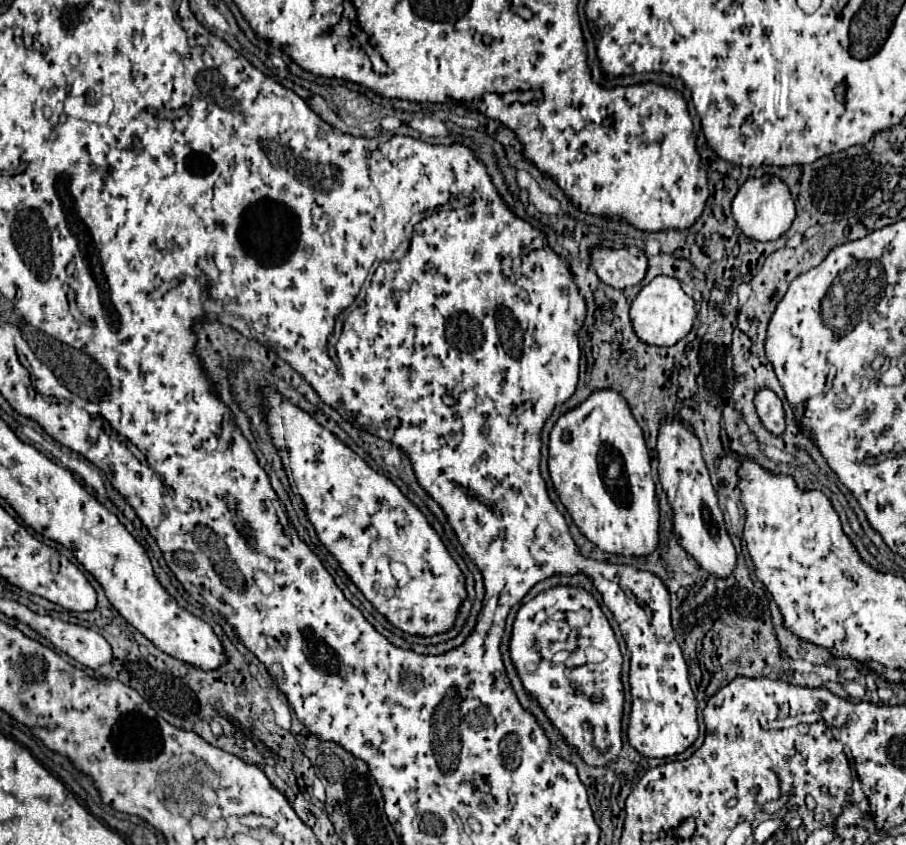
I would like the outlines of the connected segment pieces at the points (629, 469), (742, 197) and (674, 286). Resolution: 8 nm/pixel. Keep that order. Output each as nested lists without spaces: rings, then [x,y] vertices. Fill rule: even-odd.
[[[597,389],[593,391],[581,405],[577,405],[575,409],[563,413],[551,433],[549,433],[549,473],[551,473],[551,479],[553,479],[553,485],[555,485],[555,491],[561,499],[561,503],[567,507],[567,511],[571,513],[575,525],[581,529],[581,533],[585,533],[585,537],[589,537],[589,541],[593,541],[599,549],[603,549],[605,553],[615,553],[615,555],[649,555],[655,547],[657,547],[657,541],[659,541],[659,535],[657,535],[657,529],[659,529],[659,503],[655,499],[655,483],[653,483],[653,477],[651,477],[651,467],[649,467],[649,451],[647,451],[647,445],[645,445],[645,439],[643,439],[643,431],[641,427],[637,425],[637,421],[633,419],[631,415],[631,409],[627,405],[627,401],[613,389]],[[563,433],[569,435],[569,439],[565,441],[563,439]]]
[[[749,177],[733,199],[733,217],[747,237],[757,241],[773,241],[781,237],[795,219],[795,203],[787,183],[779,177]]]
[[[659,275],[649,285],[645,285],[631,305],[631,321],[637,337],[641,337],[641,341],[645,343],[661,347],[675,345],[677,341],[687,337],[695,317],[697,311],[693,297],[683,291],[683,283],[677,277],[667,277],[667,275]]]

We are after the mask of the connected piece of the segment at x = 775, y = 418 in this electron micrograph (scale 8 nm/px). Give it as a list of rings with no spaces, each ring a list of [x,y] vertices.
[[[759,389],[757,397],[755,397],[755,407],[757,407],[757,413],[763,421],[763,425],[775,433],[775,435],[781,435],[785,431],[785,411],[783,411],[783,403],[781,399],[775,395],[773,389]]]

